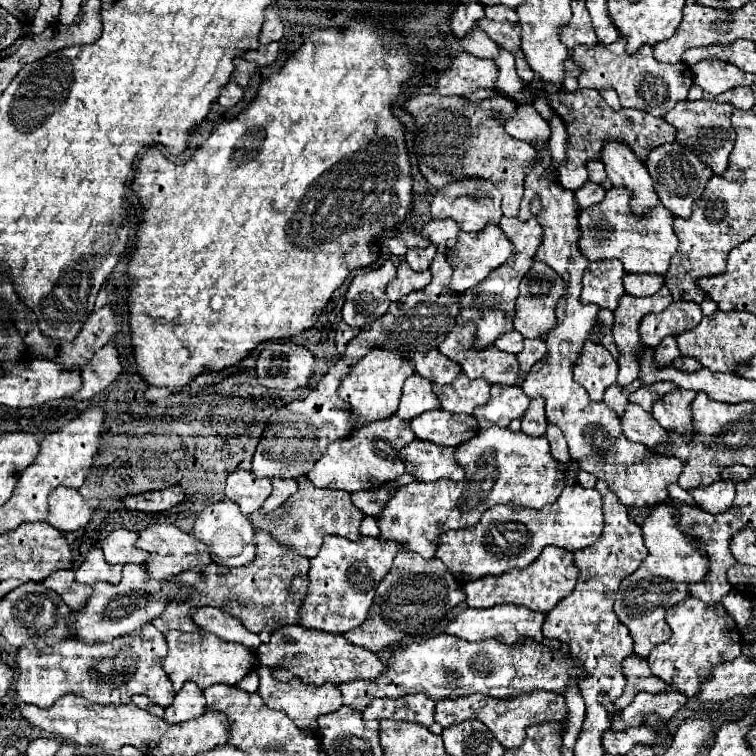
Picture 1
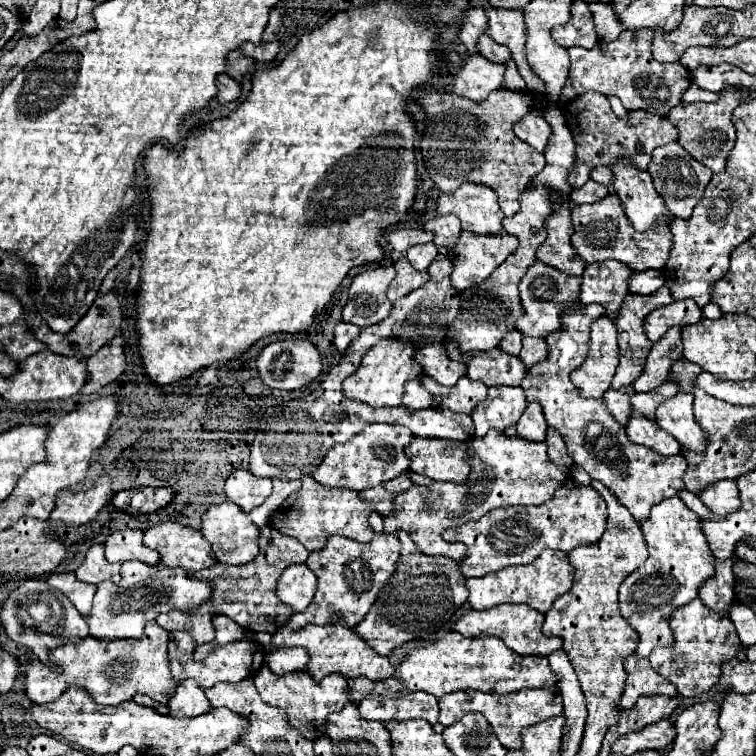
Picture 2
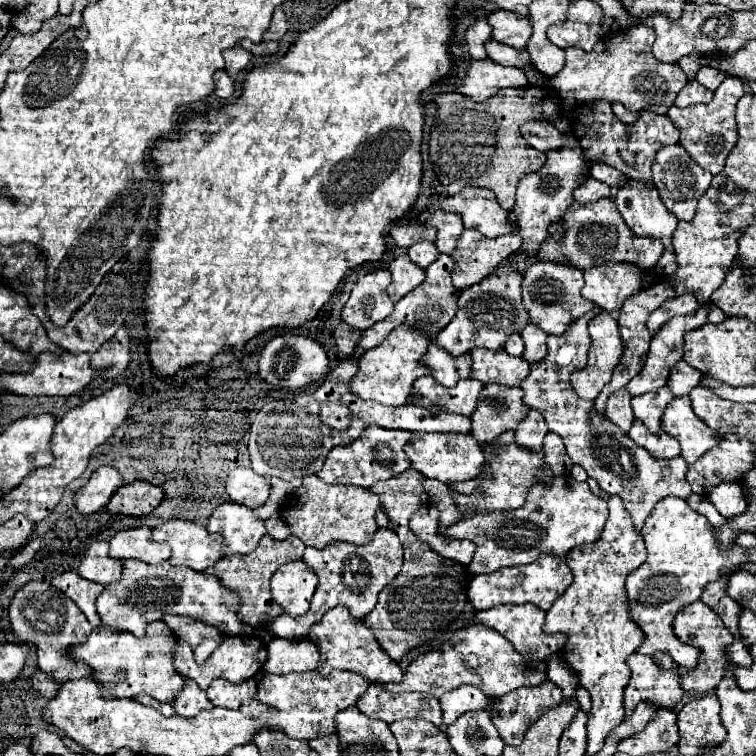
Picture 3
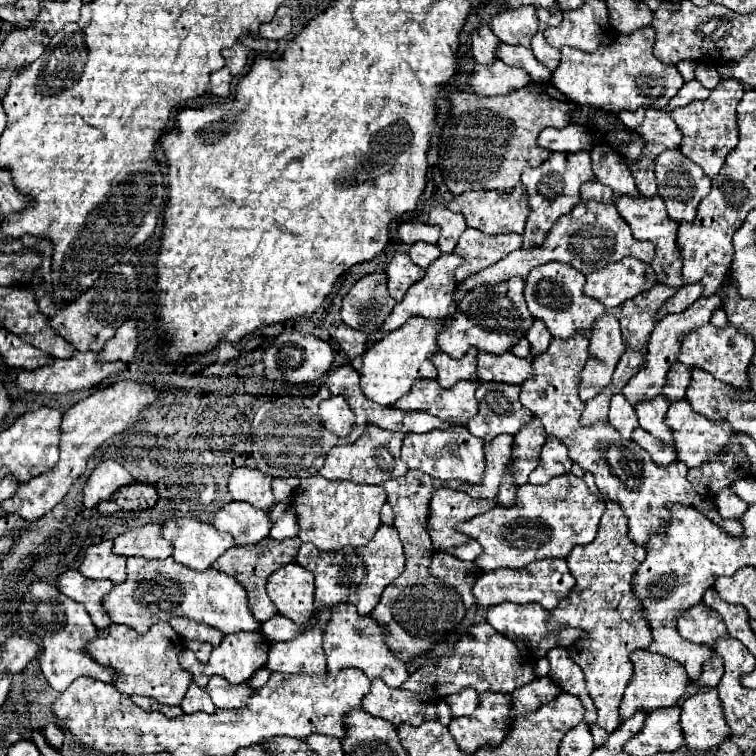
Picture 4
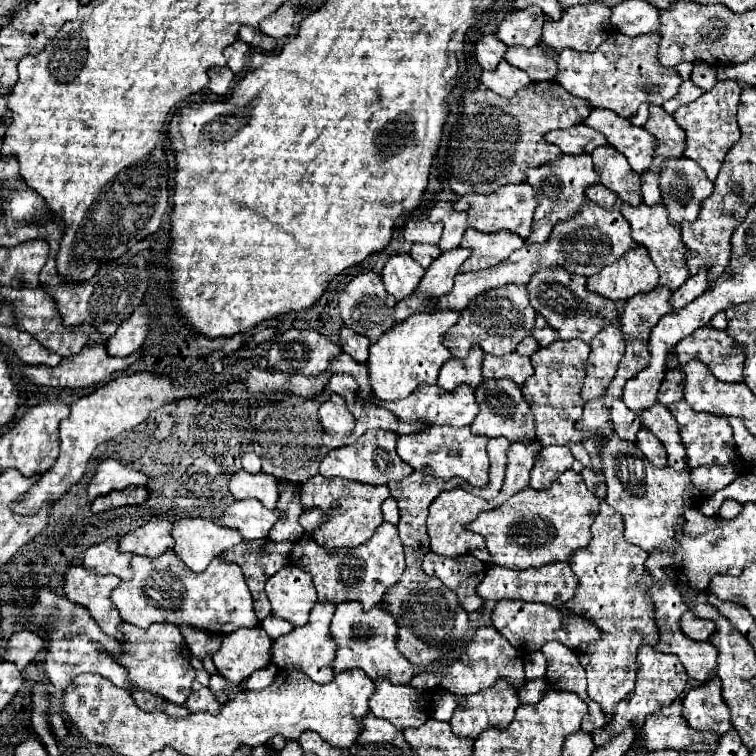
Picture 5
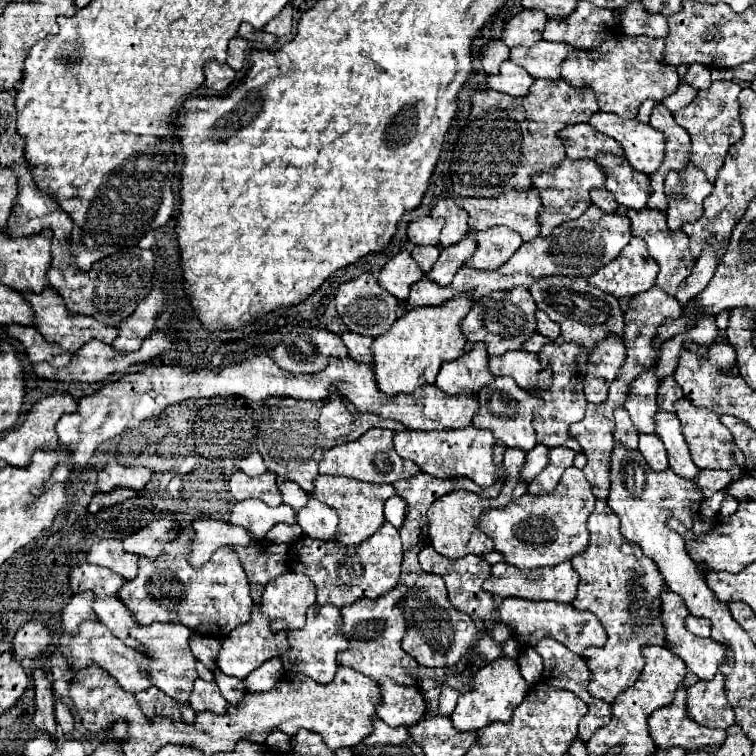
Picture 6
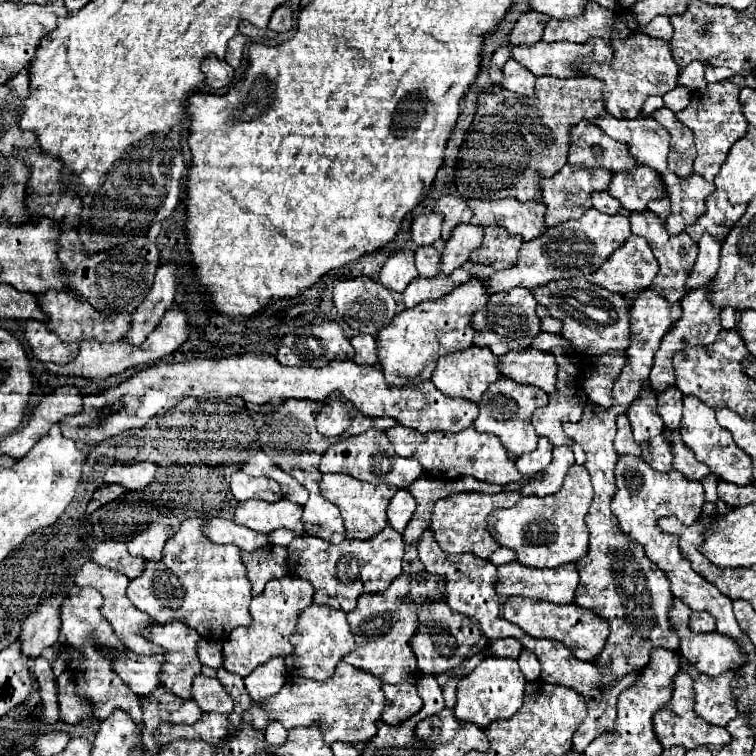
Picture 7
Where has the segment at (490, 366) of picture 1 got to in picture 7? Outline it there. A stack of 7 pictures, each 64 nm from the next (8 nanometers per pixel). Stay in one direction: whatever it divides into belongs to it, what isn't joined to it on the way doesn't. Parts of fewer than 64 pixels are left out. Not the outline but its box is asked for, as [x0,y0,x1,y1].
[498,348,558,394]

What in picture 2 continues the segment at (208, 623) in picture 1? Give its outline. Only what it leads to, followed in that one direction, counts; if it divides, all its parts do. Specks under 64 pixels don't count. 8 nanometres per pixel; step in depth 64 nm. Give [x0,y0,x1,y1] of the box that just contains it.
[212,614,250,644]

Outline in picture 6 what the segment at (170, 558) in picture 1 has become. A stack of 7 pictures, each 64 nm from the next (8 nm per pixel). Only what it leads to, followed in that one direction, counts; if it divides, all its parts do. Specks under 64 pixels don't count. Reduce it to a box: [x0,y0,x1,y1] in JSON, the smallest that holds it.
[188,518,252,568]

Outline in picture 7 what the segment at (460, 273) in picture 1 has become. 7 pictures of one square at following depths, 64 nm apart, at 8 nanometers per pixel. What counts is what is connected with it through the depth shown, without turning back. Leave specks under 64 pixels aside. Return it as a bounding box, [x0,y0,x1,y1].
[470,226,524,270]

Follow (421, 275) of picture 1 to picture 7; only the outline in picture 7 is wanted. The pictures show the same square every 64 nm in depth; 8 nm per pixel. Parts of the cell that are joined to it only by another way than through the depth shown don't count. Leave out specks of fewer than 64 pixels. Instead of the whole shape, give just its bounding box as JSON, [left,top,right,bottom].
[380,250,418,292]

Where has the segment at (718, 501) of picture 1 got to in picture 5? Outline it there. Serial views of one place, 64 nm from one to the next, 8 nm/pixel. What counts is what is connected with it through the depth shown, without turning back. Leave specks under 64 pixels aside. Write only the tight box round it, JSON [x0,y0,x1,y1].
[720,500,742,518]

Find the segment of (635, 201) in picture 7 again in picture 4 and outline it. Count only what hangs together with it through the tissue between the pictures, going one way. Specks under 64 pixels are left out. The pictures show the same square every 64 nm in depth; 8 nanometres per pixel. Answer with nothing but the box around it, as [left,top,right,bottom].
[590,144,636,194]

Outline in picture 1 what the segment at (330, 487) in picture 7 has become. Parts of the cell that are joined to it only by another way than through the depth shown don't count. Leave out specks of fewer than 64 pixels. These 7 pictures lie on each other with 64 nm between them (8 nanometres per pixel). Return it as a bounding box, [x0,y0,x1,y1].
[250,476,364,558]

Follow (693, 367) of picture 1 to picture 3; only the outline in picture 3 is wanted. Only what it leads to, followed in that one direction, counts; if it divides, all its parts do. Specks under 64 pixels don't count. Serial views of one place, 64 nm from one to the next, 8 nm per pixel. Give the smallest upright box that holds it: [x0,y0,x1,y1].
[668,360,702,396]

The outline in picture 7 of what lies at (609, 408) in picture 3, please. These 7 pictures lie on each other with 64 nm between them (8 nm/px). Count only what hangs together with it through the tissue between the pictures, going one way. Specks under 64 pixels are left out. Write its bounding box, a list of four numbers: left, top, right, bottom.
[614,414,640,456]

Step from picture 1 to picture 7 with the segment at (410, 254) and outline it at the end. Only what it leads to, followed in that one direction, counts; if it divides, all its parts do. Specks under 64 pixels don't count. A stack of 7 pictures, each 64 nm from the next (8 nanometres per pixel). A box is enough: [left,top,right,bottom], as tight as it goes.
[414,246,440,278]

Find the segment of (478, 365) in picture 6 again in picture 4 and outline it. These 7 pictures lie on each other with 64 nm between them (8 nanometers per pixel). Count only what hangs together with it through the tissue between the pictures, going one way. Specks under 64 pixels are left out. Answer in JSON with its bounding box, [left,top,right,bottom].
[432,348,476,388]

